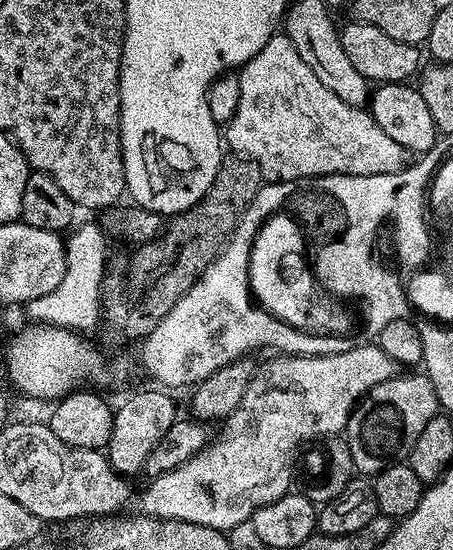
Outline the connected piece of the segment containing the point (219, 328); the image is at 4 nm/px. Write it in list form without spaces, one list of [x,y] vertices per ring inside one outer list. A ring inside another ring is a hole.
[[[262,198],[254,199],[251,202],[250,207],[247,208],[247,211],[239,219],[239,224],[235,226],[235,234],[231,236],[227,241],[227,246],[219,252],[219,255],[210,263],[206,269],[203,270],[202,275],[199,276],[197,280],[187,292],[181,297],[181,301],[177,301],[177,305],[173,305],[173,309],[170,313],[161,321],[161,325],[157,325],[157,330],[161,331],[161,337],[165,341],[165,347],[169,349],[169,359],[173,365],[177,365],[181,371],[185,371],[185,381],[188,385],[194,385],[200,383],[205,377],[209,377],[209,373],[213,373],[217,369],[221,369],[225,365],[229,365],[234,359],[246,356],[248,353],[251,353],[251,350],[254,347],[283,347],[279,349],[287,349],[291,343],[292,332],[288,330],[285,324],[271,315],[270,312],[264,310],[263,307],[256,302],[251,293],[250,281],[248,279],[248,271],[250,269],[250,249],[253,245],[255,234],[258,233],[260,223],[265,218],[265,211],[263,211],[263,202]]]

